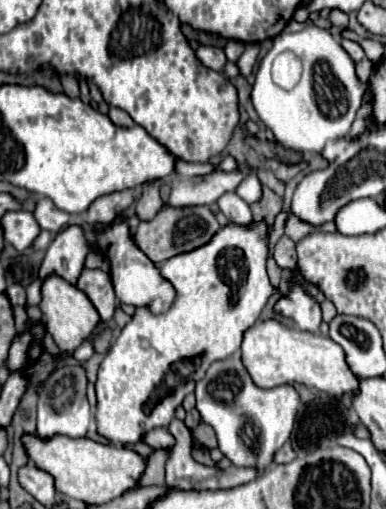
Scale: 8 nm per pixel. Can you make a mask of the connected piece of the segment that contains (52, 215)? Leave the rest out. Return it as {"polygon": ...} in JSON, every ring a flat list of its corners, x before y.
{"polygon":[[42,197,42,199,38,199,34,217,36,217,36,221,40,223,42,229,46,229,50,233,60,233,68,225,70,215,66,211,56,209,56,205,50,199]]}

